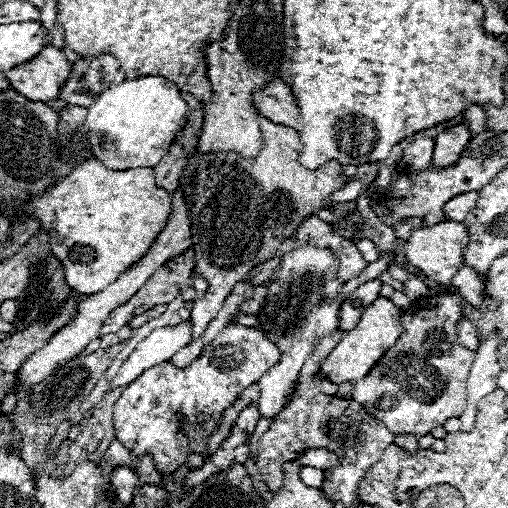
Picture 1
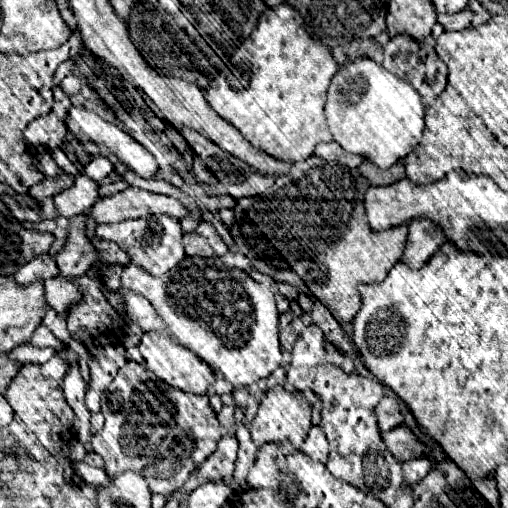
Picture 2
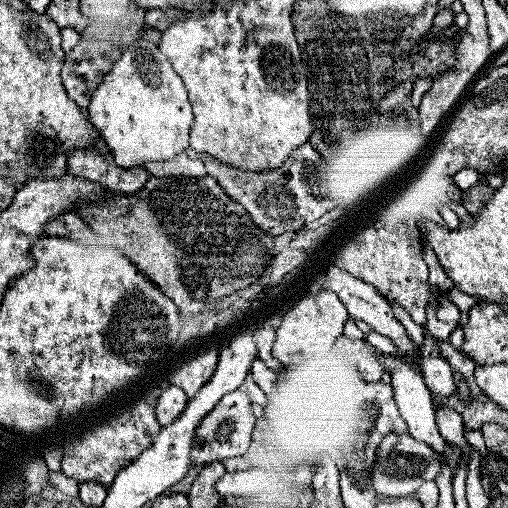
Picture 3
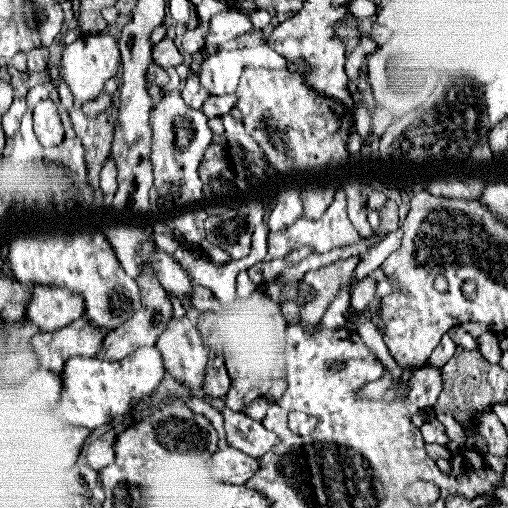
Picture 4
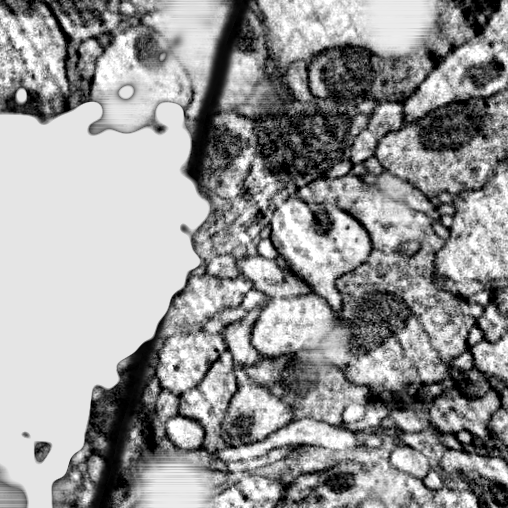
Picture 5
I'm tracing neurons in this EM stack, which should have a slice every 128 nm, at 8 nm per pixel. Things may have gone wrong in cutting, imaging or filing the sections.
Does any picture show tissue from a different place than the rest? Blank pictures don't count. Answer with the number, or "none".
4

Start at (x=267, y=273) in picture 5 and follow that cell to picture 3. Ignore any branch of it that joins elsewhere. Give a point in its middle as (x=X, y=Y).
(x=362, y=301)

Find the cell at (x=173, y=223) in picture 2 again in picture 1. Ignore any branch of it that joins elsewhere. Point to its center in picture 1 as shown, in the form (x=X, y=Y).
(x=147, y=415)

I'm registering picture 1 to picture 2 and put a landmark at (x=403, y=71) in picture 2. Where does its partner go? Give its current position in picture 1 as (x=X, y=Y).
(x=86, y=87)

